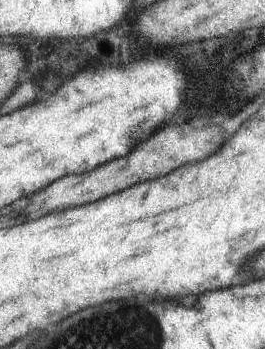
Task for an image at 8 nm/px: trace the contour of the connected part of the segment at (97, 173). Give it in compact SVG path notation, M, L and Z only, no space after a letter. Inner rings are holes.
M189 123L161 127L155 135L151 135L147 139L147 143L141 143L141 147L137 147L129 155L101 164L87 173L67 175L67 177L51 183L49 187L37 191L35 195L31 195L31 201L28 201L29 205L25 207L22 215L31 215L31 213L35 213L39 209L59 211L59 209L81 207L81 205L93 203L93 201L103 199L103 197L107 197L111 193L123 191L129 185L167 175L173 169L191 163L191 159L193 161L207 159L209 155L219 151L223 141L225 141L225 137L223 137L223 129L221 127L201 127L199 129L199 127L193 127Z

